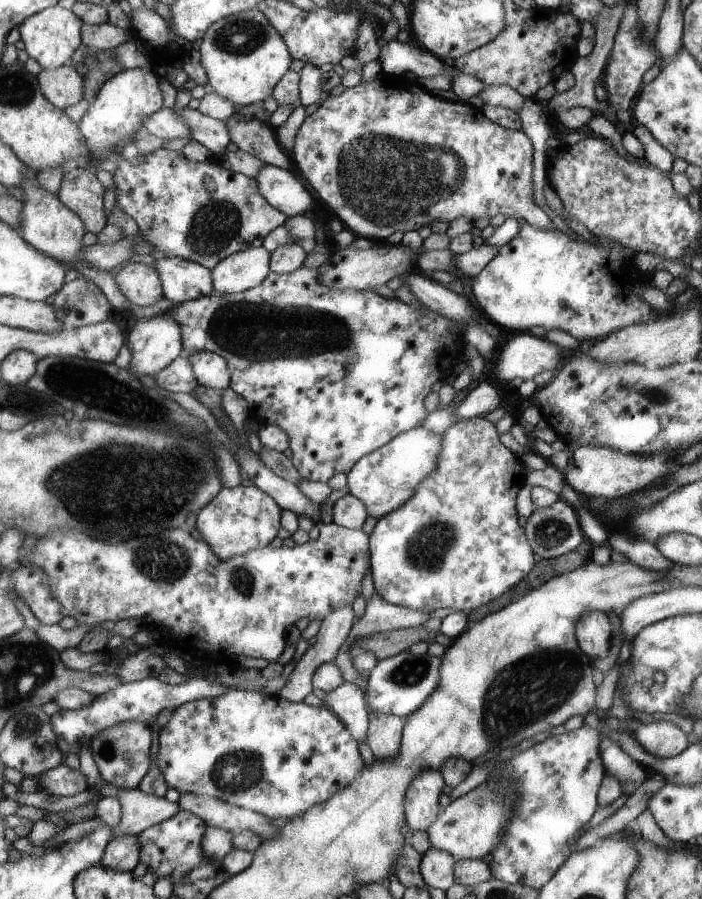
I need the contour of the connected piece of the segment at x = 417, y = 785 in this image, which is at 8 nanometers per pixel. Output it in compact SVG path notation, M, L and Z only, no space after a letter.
M423 771L413 781L405 797L405 814L410 832L427 832L444 808L440 808L440 796L444 780L440 771Z

